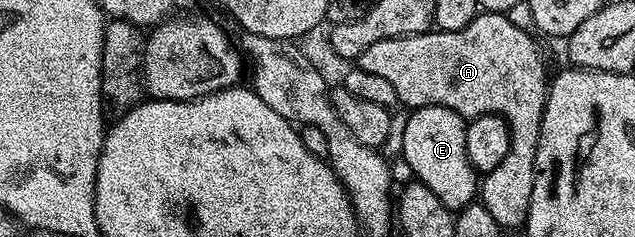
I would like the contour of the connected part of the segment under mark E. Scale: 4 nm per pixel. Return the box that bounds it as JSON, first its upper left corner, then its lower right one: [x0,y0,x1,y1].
[410,106,481,212]

